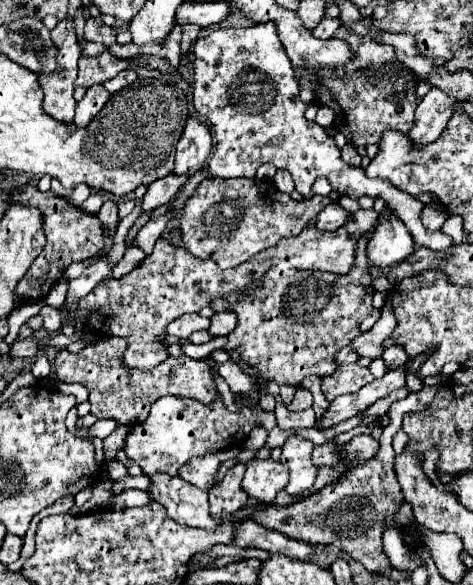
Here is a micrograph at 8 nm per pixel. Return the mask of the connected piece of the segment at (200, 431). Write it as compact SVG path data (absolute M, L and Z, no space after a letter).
M163 396L153 404L149 418L141 424L135 424L125 436L123 452L129 460L137 462L145 474L165 472L175 476L177 470L191 458L239 446L255 426L265 426L265 430L271 430L277 424L273 412L265 412L259 406L257 412L251 412L241 396L237 396L237 402L241 404L241 412L233 414L225 408L221 396L211 402L211 406L203 406L197 400Z

